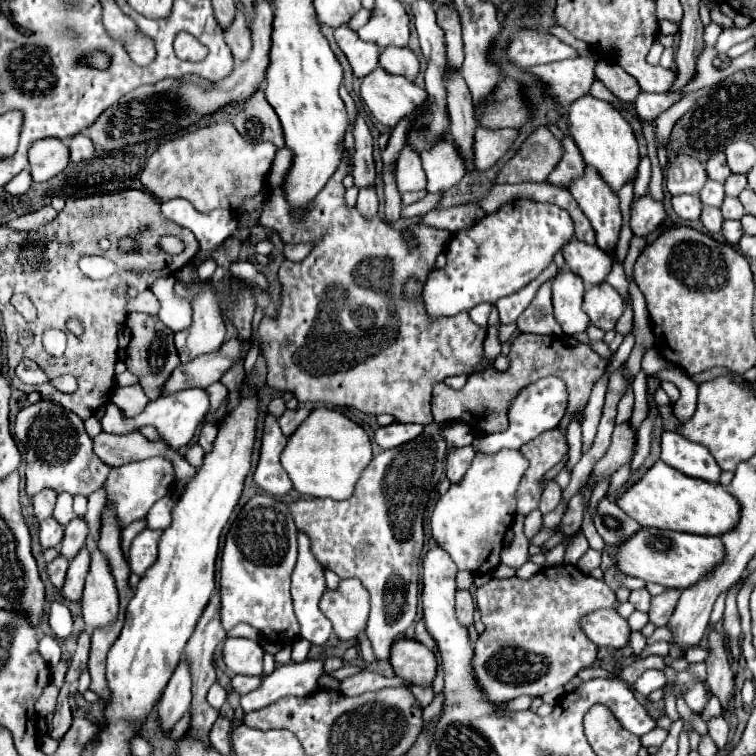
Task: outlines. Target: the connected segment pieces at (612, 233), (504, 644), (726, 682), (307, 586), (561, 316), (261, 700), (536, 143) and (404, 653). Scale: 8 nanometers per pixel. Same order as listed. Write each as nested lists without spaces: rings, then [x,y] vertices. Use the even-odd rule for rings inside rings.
[[[586,167],[584,177],[570,183],[570,193],[594,227],[596,245],[606,253],[614,253],[622,227],[618,195],[602,181],[594,167]]]
[[[552,565],[540,569],[532,579],[492,579],[476,591],[476,603],[482,613],[486,631],[474,643],[474,679],[482,693],[494,703],[508,703],[520,695],[540,697],[558,687],[564,687],[580,669],[594,665],[598,657],[598,645],[594,645],[582,633],[582,617],[594,609],[618,609],[620,601],[616,593],[604,583],[586,573],[576,565]]]
[[[712,629],[708,633],[708,645],[710,645],[710,657],[706,659],[706,667],[708,667],[706,683],[710,691],[720,699],[722,709],[726,709],[728,701],[736,693],[736,685],[734,685],[734,673],[724,649],[724,635]]]
[[[300,533],[300,539],[298,539],[298,563],[296,563],[296,569],[292,573],[290,592],[292,601],[294,601],[294,613],[296,613],[300,629],[302,629],[300,637],[310,641],[312,645],[324,645],[328,641],[330,633],[332,633],[330,621],[318,609],[318,601],[320,601],[324,589],[326,589],[326,583],[324,583],[324,575],[322,575],[322,565],[312,555],[308,537],[304,533]]]
[[[568,269],[556,275],[552,285],[554,315],[564,335],[568,337],[584,333],[590,325],[590,319],[582,311],[582,297],[584,297],[584,283],[578,275],[574,275]]]
[[[322,655],[322,657],[306,659],[302,663],[286,663],[276,667],[272,675],[264,677],[262,685],[256,691],[250,691],[240,699],[242,709],[248,713],[268,707],[274,701],[288,695],[302,697],[318,691],[318,679],[326,673],[324,659],[326,657]]]
[[[538,127],[498,173],[496,183],[542,183],[548,179],[560,159],[562,143],[546,127]]]
[[[398,639],[390,651],[394,673],[414,685],[432,685],[436,677],[434,653],[416,639]]]

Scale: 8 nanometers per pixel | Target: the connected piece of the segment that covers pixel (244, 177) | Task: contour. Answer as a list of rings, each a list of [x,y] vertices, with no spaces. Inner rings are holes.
[[[224,121],[160,145],[150,155],[140,181],[144,189],[160,201],[182,197],[188,199],[198,211],[236,211],[244,197],[260,191],[262,179],[268,175],[274,155],[276,147],[272,143],[246,143],[234,125]]]

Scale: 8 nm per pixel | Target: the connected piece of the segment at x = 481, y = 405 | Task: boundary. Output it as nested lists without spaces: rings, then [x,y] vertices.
[[[522,333],[512,341],[510,349],[510,369],[504,373],[498,373],[496,369],[486,369],[482,373],[474,373],[468,377],[466,385],[462,389],[452,389],[446,383],[438,383],[434,387],[434,397],[432,397],[432,413],[436,421],[464,421],[472,429],[478,429],[478,433],[496,433],[504,431],[508,427],[508,409],[516,395],[526,389],[528,385],[536,383],[542,377],[556,375],[566,381],[568,393],[570,393],[570,403],[566,417],[558,427],[566,429],[568,421],[572,415],[582,417],[582,409],[590,397],[590,389],[594,381],[608,369],[610,361],[602,359],[596,351],[590,349],[590,345],[580,343],[576,349],[568,349],[558,337],[548,337],[548,335],[532,335],[532,333]]]

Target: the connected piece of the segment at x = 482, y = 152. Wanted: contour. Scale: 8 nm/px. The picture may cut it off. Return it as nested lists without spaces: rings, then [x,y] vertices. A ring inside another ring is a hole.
[[[476,129],[474,133],[474,157],[476,169],[488,171],[492,169],[516,141],[516,129]]]

